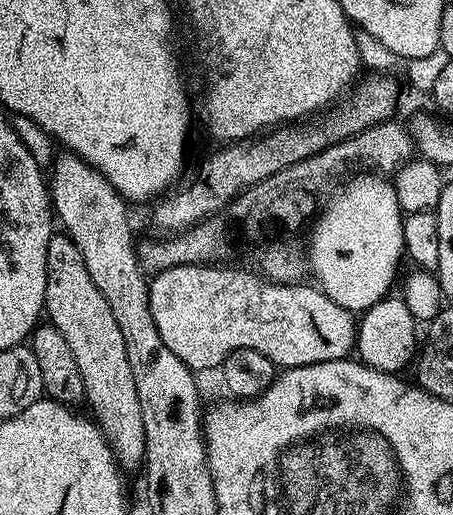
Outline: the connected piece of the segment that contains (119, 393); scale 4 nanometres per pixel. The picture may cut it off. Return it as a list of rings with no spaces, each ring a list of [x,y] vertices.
[[[55,234],[48,242],[44,312],[49,323],[54,324],[68,341],[68,350],[72,350],[76,358],[76,367],[79,368],[80,378],[84,382],[85,403],[90,403],[89,411],[96,417],[102,433],[106,435],[110,447],[114,450],[115,457],[123,465],[134,464],[137,460],[139,463],[146,450],[146,439],[144,438],[144,422],[140,414],[140,398],[136,394],[136,378],[132,378],[132,366],[128,362],[124,334],[120,334],[120,326],[116,326],[116,317],[108,307],[108,298],[104,298],[96,282],[92,282],[92,274],[88,274],[88,266],[84,266],[84,254],[80,254],[76,242],[72,242],[72,238],[65,234]]]

